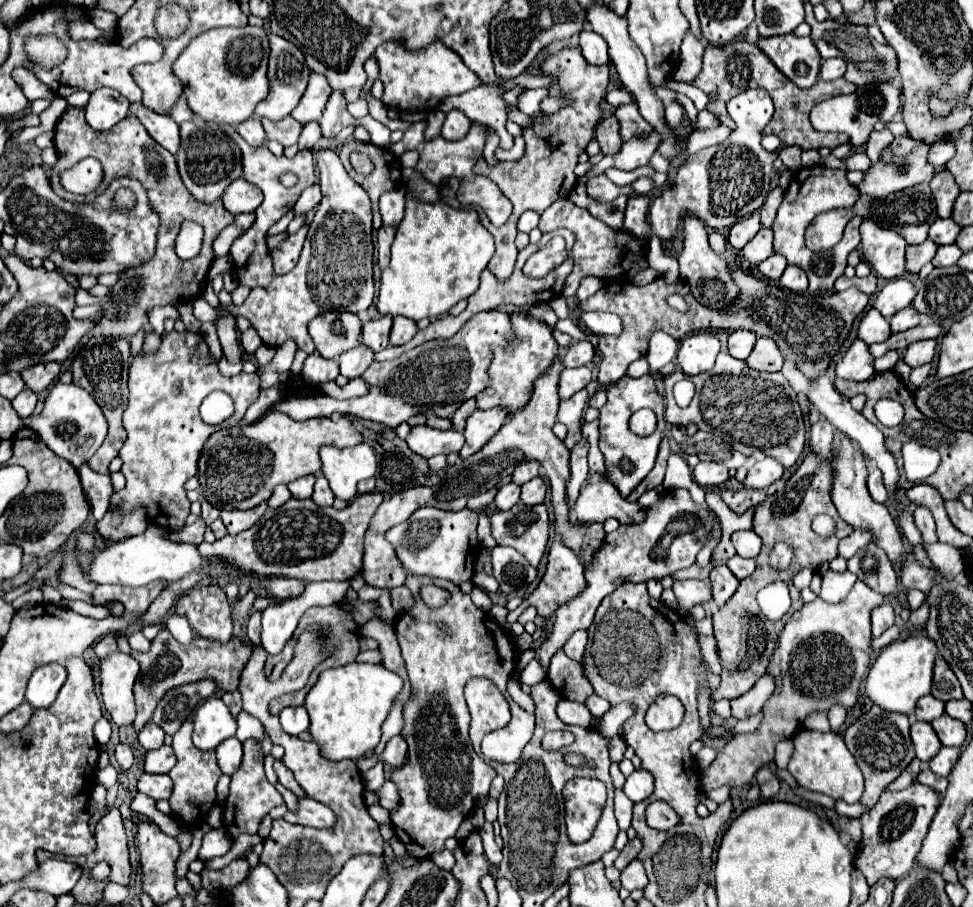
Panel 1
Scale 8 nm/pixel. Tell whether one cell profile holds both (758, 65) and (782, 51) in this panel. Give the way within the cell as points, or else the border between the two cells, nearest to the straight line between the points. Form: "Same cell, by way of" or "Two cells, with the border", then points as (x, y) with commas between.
Two cells, with the border (757, 43), (762, 52), (767, 56), (767, 59), (770, 59), (771, 63), (774, 63), (774, 66), (799, 88)

